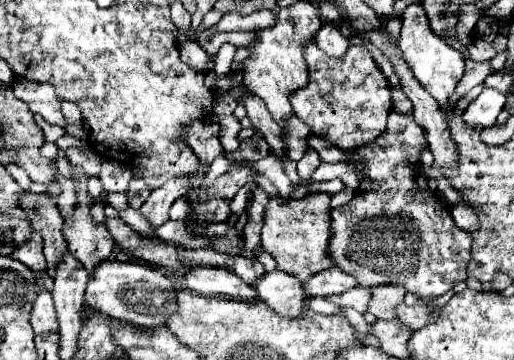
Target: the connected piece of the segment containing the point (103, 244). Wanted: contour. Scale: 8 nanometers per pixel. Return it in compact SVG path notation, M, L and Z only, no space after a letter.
M70 163L70 171L72 171L72 183L74 183L74 191L76 191L76 197L78 197L78 203L72 211L70 217L64 217L64 223L62 223L62 235L68 243L68 249L72 251L72 255L76 255L76 259L80 259L80 263L84 263L84 267L88 267L92 271L92 267L98 263L98 261L104 261L110 257L112 249L114 249L114 239L112 235L108 233L106 225L104 223L94 223L92 215L90 215L90 209L92 209L92 197L86 189L88 185L88 173L78 167L78 165L72 165Z

